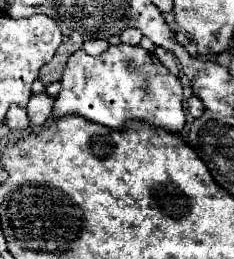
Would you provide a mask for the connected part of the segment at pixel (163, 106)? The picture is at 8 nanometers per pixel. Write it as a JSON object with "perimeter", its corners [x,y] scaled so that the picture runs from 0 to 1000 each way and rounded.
{"perimeter":[[[504,170],[470,178],[427,216],[385,216],[359,193],[333,193],[308,224],[291,224],[256,324],[265,340],[231,378],[222,417],[231,463],[282,440],[333,440],[487,502],[513,502],[513,486],[547,463],[590,463],[641,479],[650,494],[701,494],[735,517],[769,517],[795,479],[769,309],[607,178]]]}

